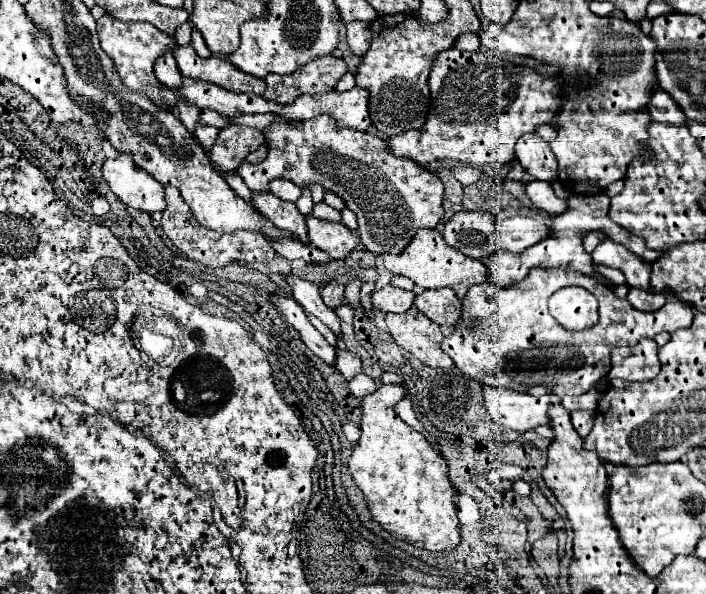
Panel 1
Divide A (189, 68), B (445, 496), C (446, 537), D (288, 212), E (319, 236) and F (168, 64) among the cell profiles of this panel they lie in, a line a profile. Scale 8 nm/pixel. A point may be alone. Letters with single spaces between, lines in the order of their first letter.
A
B C
D
E
F

